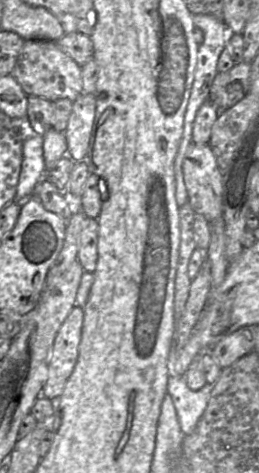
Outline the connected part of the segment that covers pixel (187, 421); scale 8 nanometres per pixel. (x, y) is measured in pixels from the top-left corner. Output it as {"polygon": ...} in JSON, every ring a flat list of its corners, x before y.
{"polygon":[[171,375,168,379,168,393,171,395,181,430,185,435,191,434,203,415,214,385,207,383,197,391,191,390,185,376]]}

